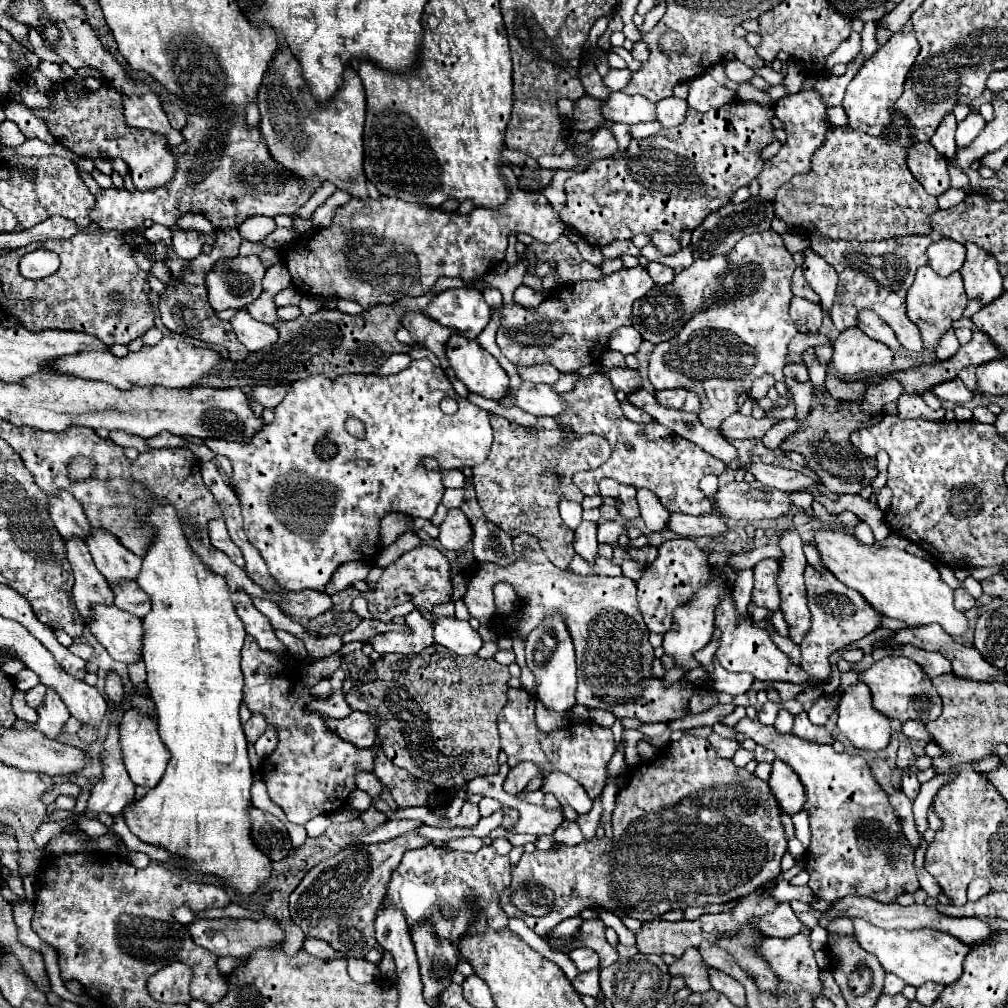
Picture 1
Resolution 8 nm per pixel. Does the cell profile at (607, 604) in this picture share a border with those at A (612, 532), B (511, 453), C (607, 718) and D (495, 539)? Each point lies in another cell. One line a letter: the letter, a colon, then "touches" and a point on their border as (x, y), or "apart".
A: apart
B: touches (545, 553)
C: touches (605, 710)
D: touches (507, 565)

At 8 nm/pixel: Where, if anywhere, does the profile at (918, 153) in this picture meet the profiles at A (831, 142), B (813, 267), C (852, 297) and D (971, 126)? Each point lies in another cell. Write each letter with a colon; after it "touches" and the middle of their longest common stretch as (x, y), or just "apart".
A: touches (914, 175)
B: apart
C: apart
D: apart

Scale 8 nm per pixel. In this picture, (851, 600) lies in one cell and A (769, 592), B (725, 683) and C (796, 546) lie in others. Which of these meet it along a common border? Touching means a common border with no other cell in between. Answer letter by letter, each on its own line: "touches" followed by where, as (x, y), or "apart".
A: apart
B: apart
C: touches (807, 604)

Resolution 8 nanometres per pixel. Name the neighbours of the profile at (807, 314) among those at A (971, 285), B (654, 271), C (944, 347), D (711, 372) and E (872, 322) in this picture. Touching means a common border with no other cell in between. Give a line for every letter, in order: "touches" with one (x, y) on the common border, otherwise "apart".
A: apart
B: apart
C: apart
D: touches (791, 317)
E: apart

